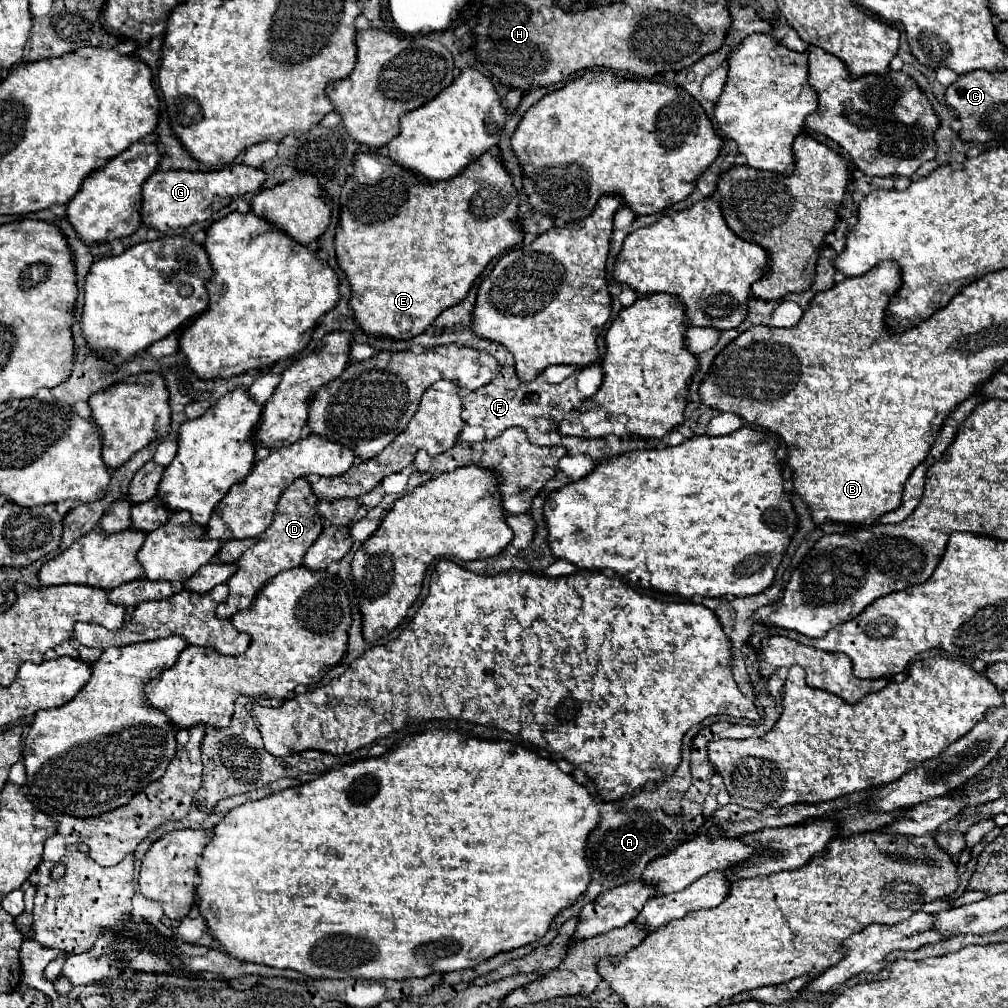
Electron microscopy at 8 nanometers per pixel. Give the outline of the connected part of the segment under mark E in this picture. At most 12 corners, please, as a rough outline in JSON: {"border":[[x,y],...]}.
{"border":[[372,152],[340,192],[354,322],[408,340],[520,244],[482,154],[428,182]]}

